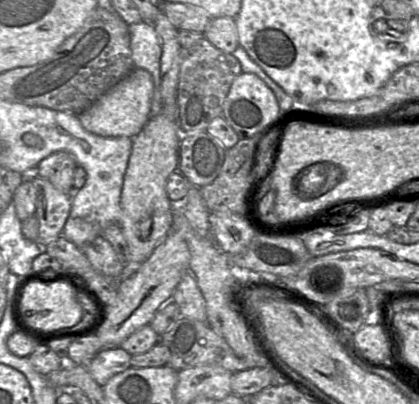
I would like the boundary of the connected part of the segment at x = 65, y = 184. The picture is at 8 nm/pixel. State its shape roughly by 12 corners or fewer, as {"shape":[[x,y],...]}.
{"shape":[[67,152],[40,161],[35,174],[73,194],[77,163]]}

